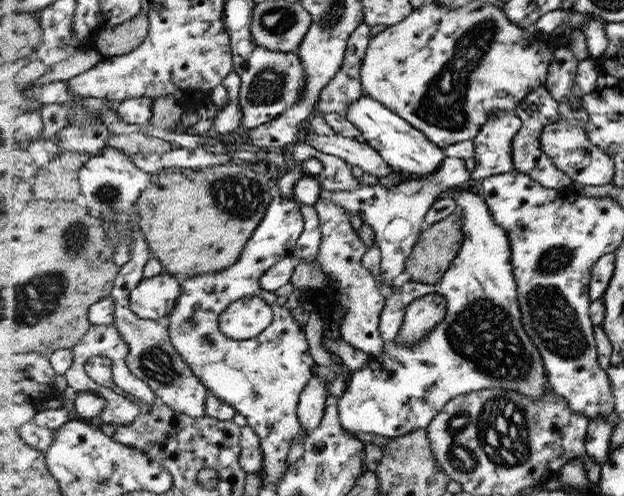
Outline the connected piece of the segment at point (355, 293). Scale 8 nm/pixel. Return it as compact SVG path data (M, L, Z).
M318 199L313 207L319 212L320 227L324 235L316 261L325 273L329 273L332 281L325 289L321 289L320 293L305 291L305 300L312 299L313 309L324 310L325 318L331 317L337 309L343 309L338 325L340 337L371 358L382 355L384 340L381 339L379 325L386 298L377 286L372 272L363 265L368 247L353 231L349 213L342 207L326 199Z

